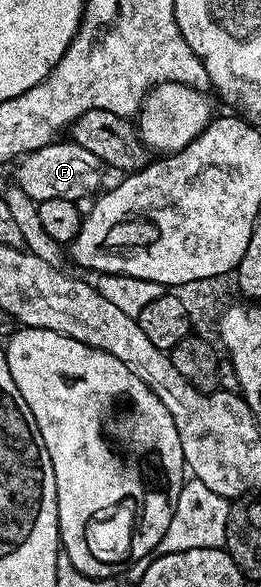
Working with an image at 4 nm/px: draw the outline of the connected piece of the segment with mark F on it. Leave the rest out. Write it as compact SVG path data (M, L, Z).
M62 142L45 143L40 149L23 155L17 160L16 186L24 193L28 193L28 197L32 197L37 204L49 199L72 199L75 201L85 199L93 196L103 186L103 184L101 185L103 168L100 166L98 158L92 153L88 153L88 149L84 149L79 143Z

